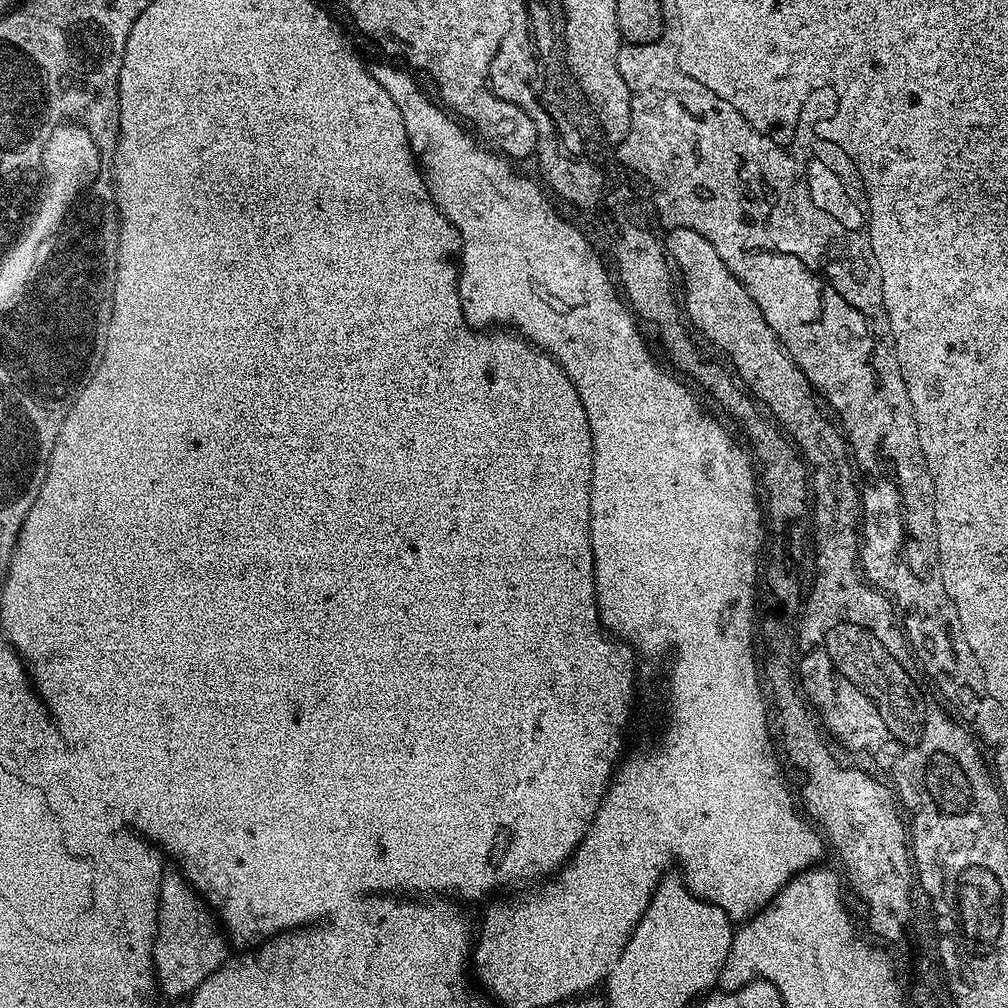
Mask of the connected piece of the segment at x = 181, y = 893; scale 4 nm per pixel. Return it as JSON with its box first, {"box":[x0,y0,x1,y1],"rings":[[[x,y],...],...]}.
{"box":[153,871,228,996],"rings":[[[165,871],[160,884],[160,916],[153,951],[153,966],[161,993],[168,996],[191,995],[209,976],[224,966],[228,948],[227,935],[213,909],[188,884],[182,872]]]}

